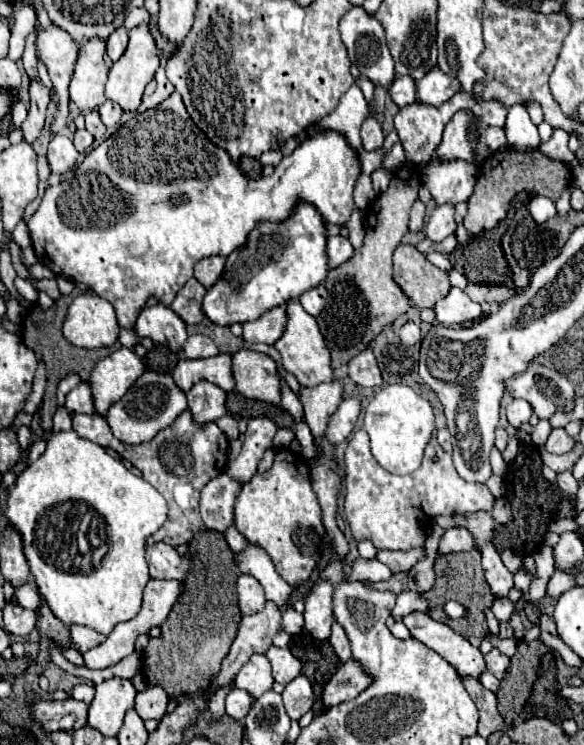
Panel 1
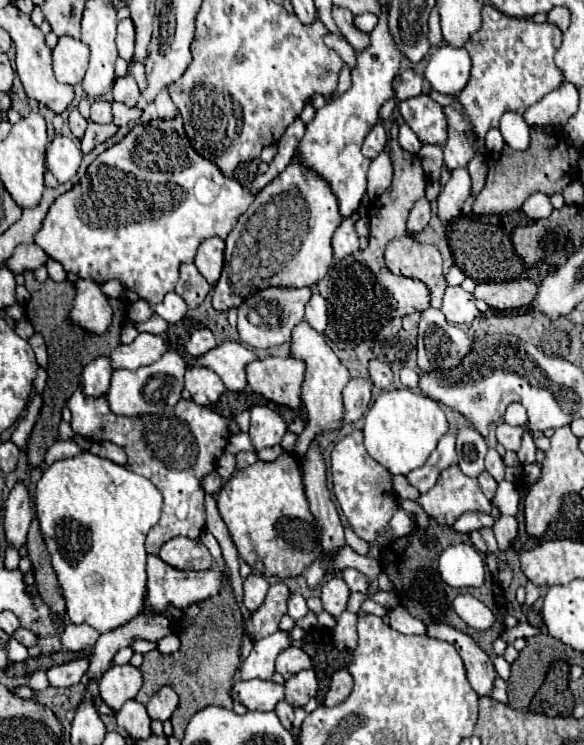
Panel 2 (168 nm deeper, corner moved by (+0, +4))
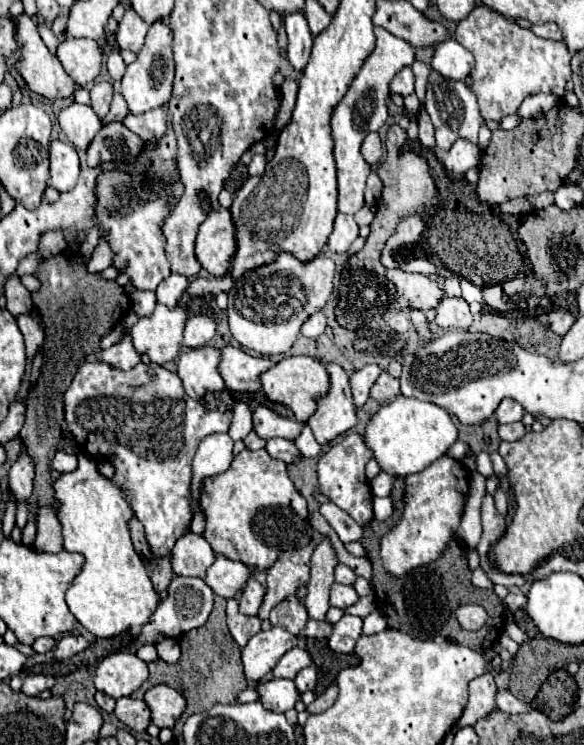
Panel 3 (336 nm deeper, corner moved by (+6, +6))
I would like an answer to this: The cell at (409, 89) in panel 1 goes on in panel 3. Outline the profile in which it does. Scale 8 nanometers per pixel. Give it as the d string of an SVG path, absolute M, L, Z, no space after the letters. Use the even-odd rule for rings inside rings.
M405 67L405 69L401 69L393 77L393 81L391 81L391 93L399 93L399 95L407 97L407 95L413 93L413 85L415 85L413 71L411 71L411 67Z

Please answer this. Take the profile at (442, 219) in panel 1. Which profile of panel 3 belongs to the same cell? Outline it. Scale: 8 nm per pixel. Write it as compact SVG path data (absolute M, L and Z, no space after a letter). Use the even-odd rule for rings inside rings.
M457 139L453 143L453 147L447 151L443 165L451 177L461 177L461 175L465 175L467 169L475 167L479 163L479 159L481 159L479 147L475 147L467 139Z

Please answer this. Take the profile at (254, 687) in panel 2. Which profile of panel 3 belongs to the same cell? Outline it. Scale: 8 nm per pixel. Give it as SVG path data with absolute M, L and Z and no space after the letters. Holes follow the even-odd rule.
M271 679L271 681L259 683L255 687L261 695L261 703L269 711L285 713L285 711L293 709L297 701L301 701L301 693L297 691L297 687L291 679Z

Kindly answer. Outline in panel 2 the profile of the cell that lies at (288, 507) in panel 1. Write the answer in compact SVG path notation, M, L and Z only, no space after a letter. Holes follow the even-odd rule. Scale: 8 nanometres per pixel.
M283 451L271 463L257 461L249 465L247 469L235 473L221 487L217 503L219 503L219 513L231 531L233 543L237 545L241 559L247 561L255 569L255 573L277 575L281 579L299 577L323 551L321 549L321 527L315 523L315 517L309 513L309 505L305 501L299 461L295 459L295 455L287 451Z

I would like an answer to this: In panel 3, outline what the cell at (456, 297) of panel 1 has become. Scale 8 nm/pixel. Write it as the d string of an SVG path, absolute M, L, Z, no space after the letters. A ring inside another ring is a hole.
M445 297L443 303L439 303L439 307L437 307L437 317L435 317L437 327L467 329L471 325L471 321L473 321L473 315L471 315L465 299Z

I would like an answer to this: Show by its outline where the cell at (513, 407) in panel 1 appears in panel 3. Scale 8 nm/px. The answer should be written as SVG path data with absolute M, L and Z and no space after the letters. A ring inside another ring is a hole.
M503 399L495 411L499 423L515 423L523 417L523 407L515 399Z

